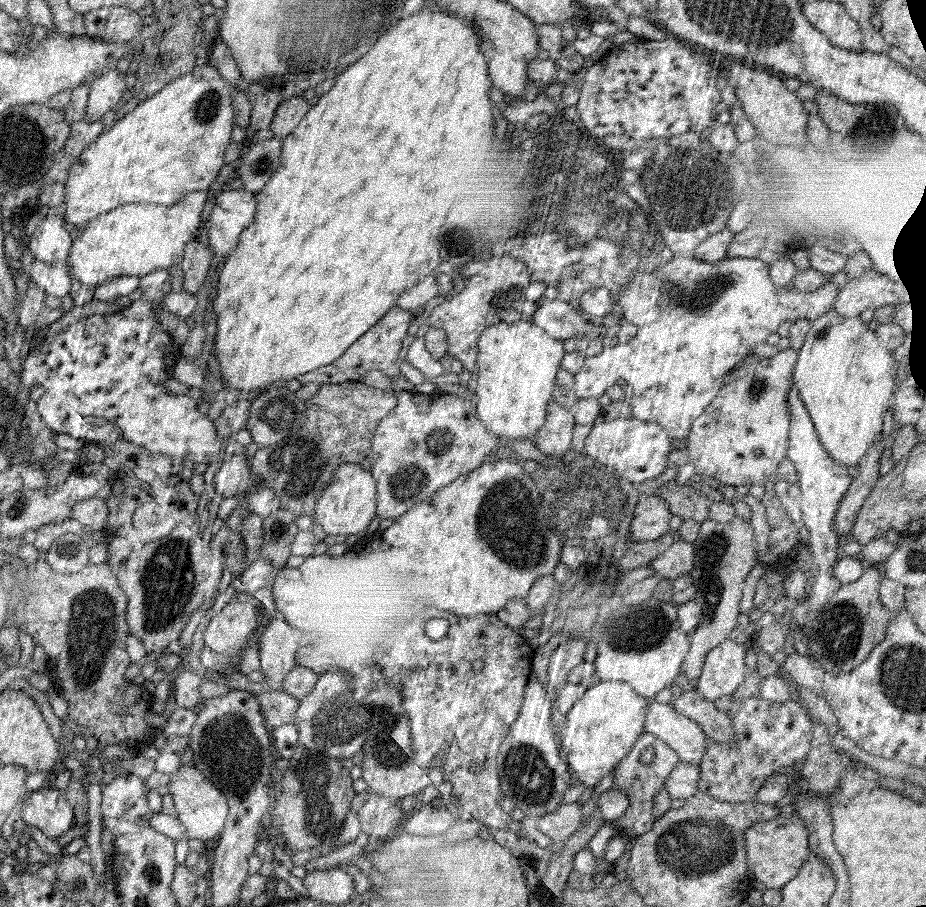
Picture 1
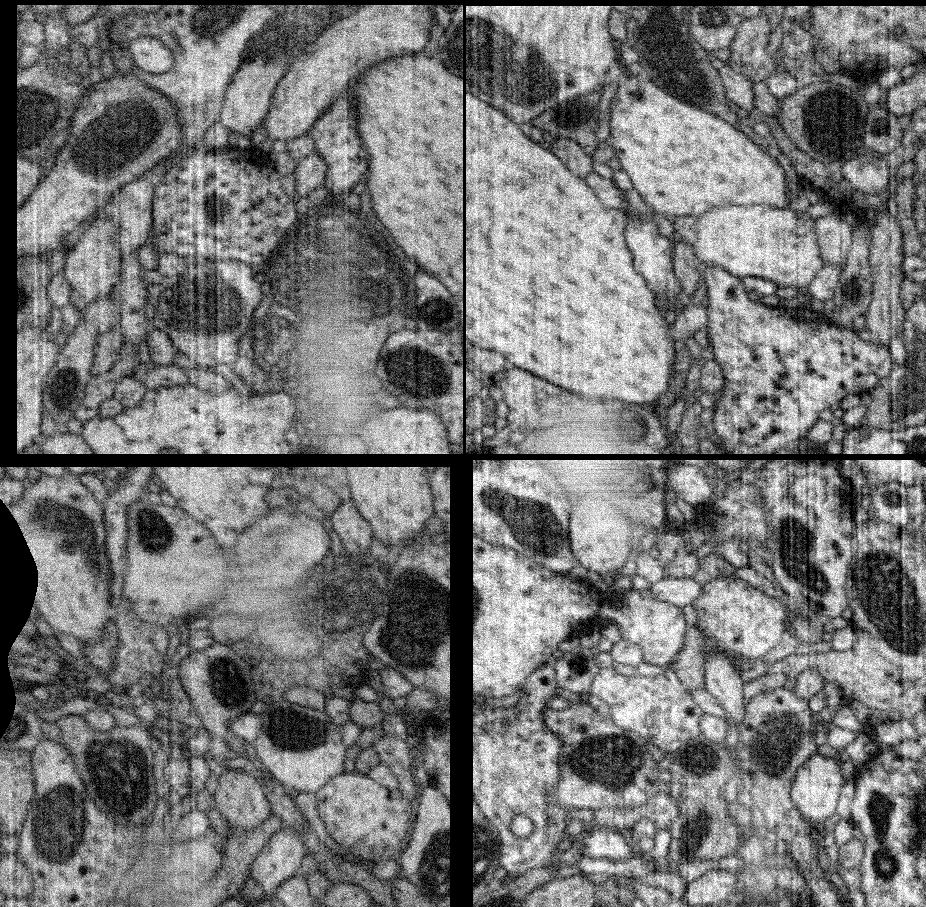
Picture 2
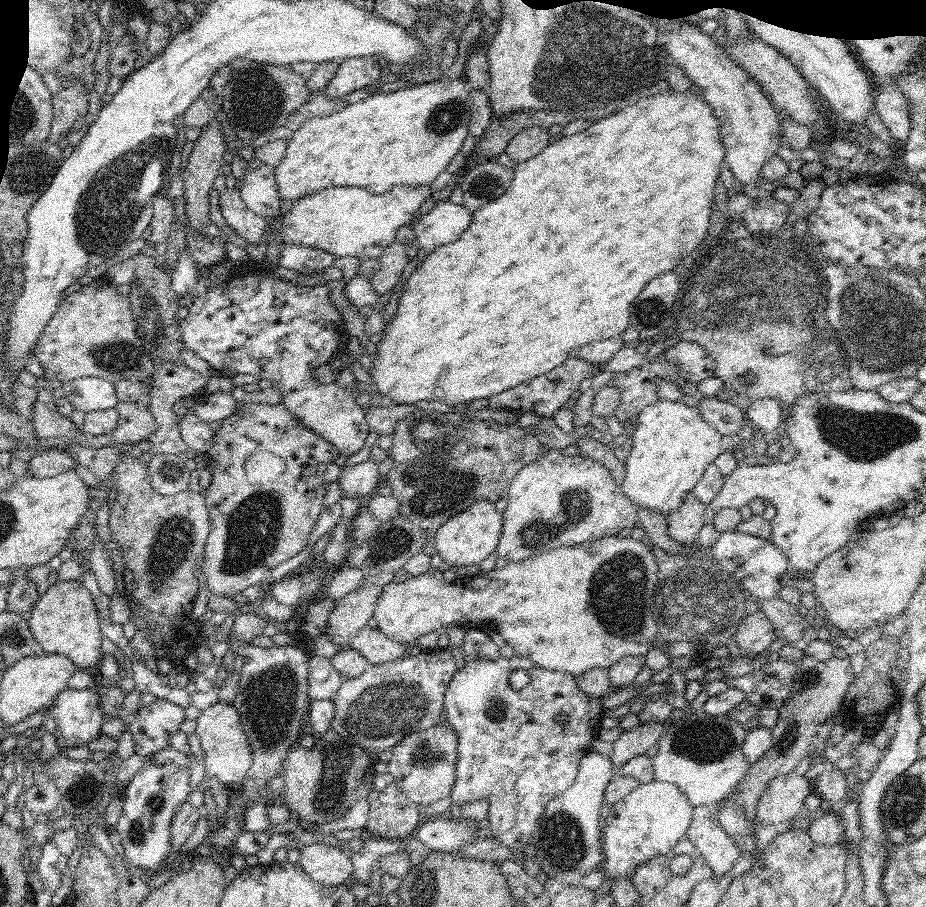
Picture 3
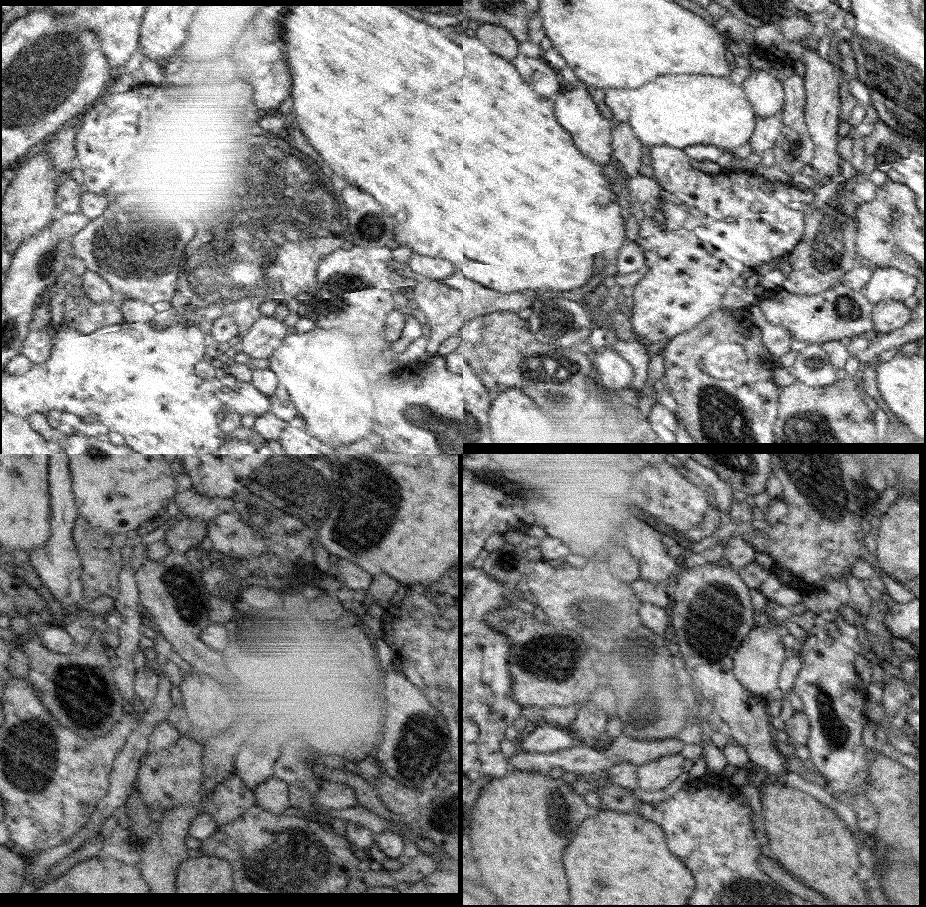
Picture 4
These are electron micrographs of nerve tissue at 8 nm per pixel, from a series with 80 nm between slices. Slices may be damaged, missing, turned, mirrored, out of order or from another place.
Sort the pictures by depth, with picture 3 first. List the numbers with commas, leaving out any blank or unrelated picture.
3, 1, 4, 2

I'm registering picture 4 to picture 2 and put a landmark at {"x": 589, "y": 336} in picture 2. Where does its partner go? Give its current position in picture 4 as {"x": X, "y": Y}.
{"x": 534, "y": 220}

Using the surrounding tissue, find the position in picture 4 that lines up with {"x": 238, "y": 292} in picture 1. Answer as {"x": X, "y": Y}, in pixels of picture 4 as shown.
{"x": 595, "y": 190}

